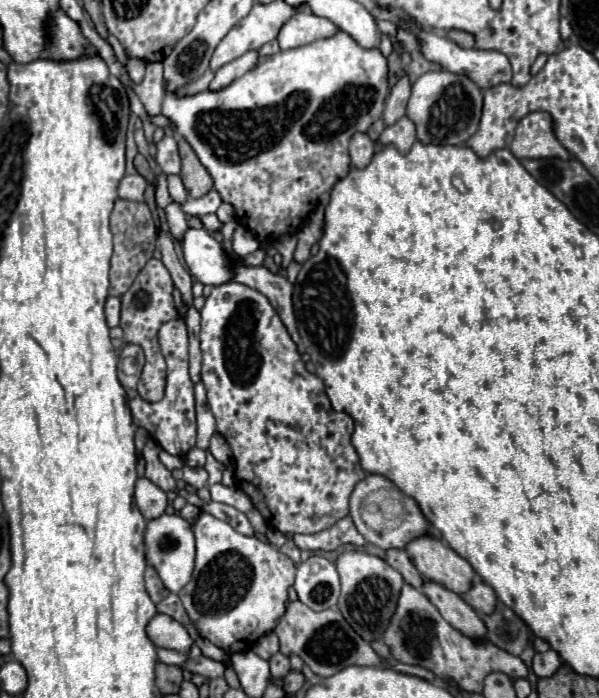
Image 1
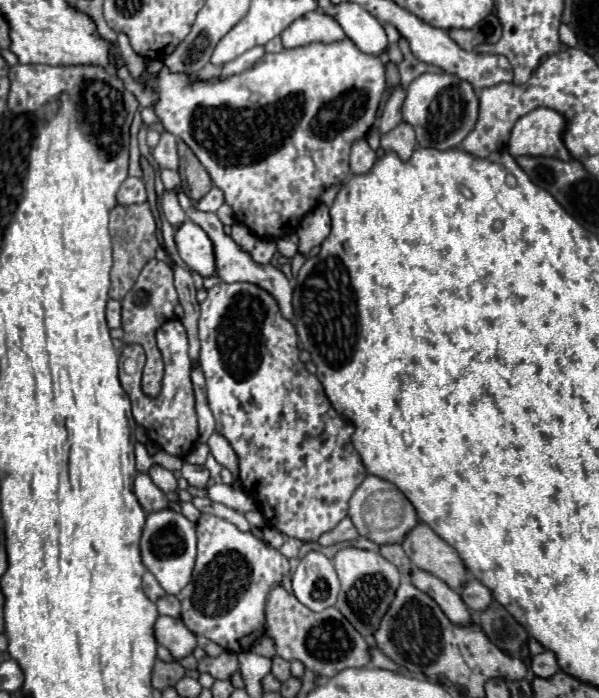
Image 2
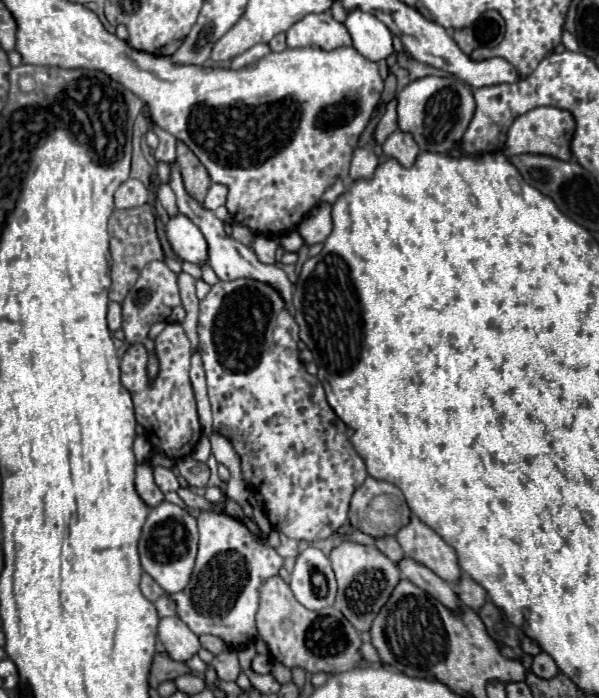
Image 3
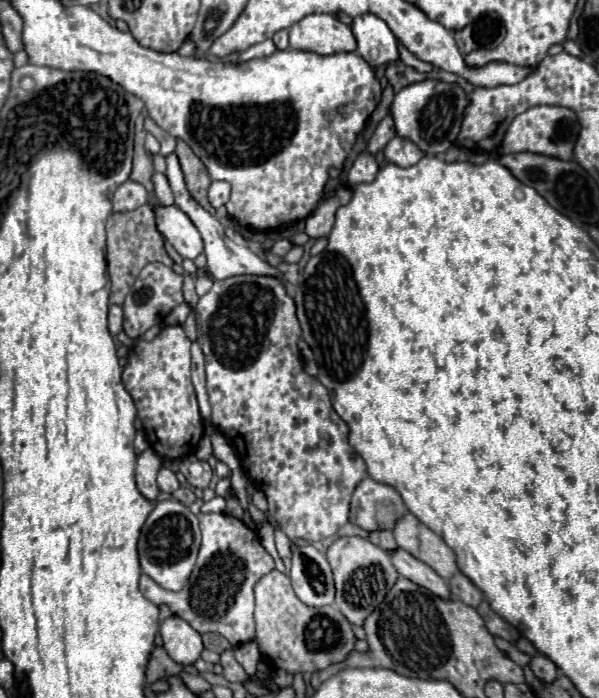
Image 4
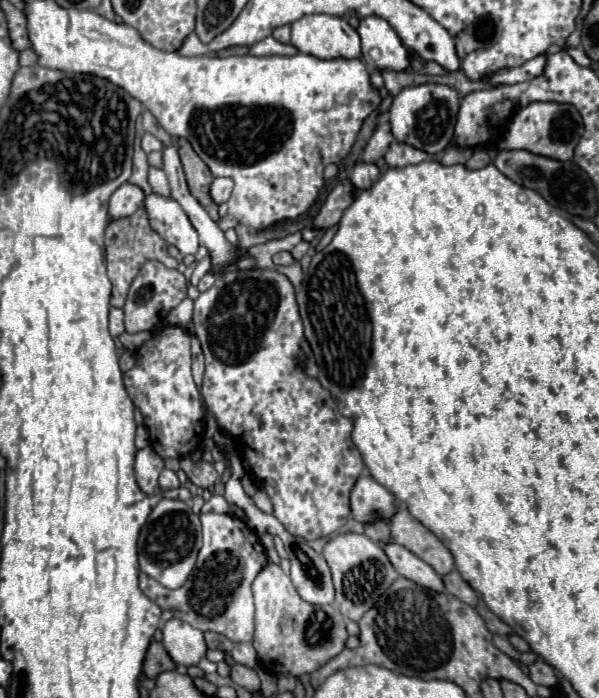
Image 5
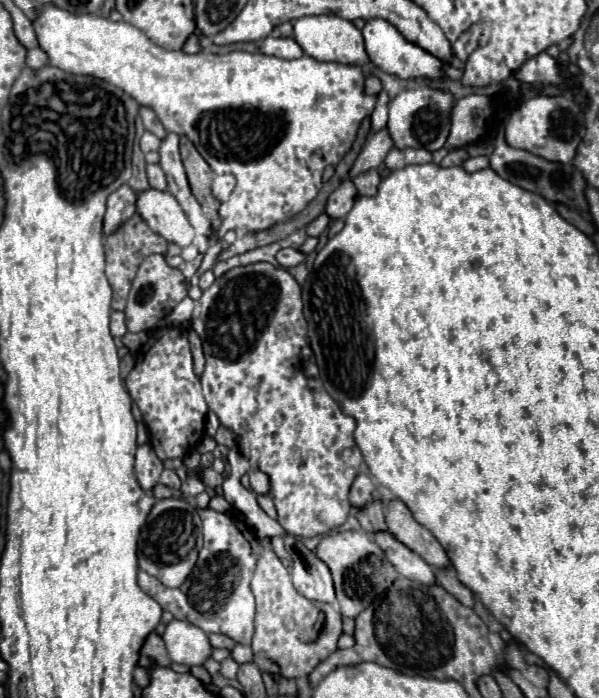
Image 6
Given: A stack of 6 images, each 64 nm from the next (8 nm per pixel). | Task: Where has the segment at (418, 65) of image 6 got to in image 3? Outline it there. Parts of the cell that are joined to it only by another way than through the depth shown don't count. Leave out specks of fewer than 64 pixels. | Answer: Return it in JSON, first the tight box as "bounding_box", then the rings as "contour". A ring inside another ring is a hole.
{"bounding_box":[344,8,392,62],"contour":[[[356,8],[346,14],[344,26],[352,36],[352,46],[368,60],[378,62],[392,54],[392,34],[376,16]]]}

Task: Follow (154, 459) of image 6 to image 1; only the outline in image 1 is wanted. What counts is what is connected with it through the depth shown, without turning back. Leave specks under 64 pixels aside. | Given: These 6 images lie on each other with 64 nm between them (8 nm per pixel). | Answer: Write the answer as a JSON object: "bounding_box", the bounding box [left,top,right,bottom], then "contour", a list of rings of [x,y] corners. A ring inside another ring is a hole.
{"bounding_box":[134,478,169,520],"contour":[[[140,478],[136,482],[134,498],[136,498],[136,506],[140,514],[146,520],[154,520],[162,516],[169,504],[167,493],[162,488],[158,488],[156,484],[152,484],[148,478]]]}

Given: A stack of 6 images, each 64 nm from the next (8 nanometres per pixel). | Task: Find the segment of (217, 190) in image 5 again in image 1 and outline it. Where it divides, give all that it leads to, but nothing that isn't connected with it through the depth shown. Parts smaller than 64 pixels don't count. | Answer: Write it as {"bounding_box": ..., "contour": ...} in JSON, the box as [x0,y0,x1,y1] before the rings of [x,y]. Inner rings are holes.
{"bounding_box":[182,190,222,216],"contour":[[[210,190],[206,196],[202,198],[188,198],[186,204],[182,204],[184,212],[188,216],[204,216],[204,214],[212,214],[218,210],[218,206],[222,204],[220,194],[216,190]]]}

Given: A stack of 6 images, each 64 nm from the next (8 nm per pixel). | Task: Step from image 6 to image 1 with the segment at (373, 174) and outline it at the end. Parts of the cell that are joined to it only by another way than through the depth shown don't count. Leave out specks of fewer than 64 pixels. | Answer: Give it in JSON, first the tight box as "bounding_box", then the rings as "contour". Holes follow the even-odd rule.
{"bounding_box":[350,132,374,168],"contour":[[[356,132],[350,138],[350,160],[352,160],[352,166],[364,168],[364,166],[370,164],[372,156],[374,156],[372,140],[368,138],[366,132]]]}

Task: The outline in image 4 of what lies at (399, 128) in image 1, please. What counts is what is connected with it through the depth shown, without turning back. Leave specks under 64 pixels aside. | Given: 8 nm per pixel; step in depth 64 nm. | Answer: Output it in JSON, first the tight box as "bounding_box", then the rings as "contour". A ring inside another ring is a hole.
{"bounding_box":[384,136,424,168],"contour":[[[394,136],[384,148],[384,156],[388,162],[394,162],[402,168],[408,168],[408,166],[414,166],[424,156],[424,152],[420,152],[420,148],[412,140]]]}

